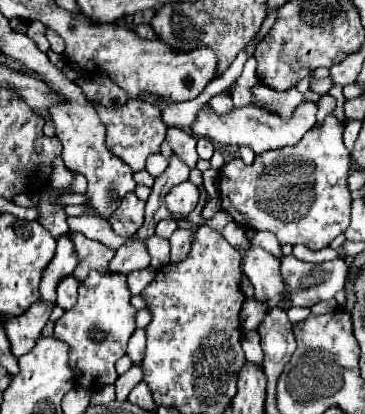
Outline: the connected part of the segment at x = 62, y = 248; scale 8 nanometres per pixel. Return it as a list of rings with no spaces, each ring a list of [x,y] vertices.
[[[67,234],[59,236],[57,238],[57,250],[55,250],[55,256],[53,260],[49,262],[49,266],[45,268],[43,272],[43,278],[41,278],[41,298],[43,300],[49,300],[49,302],[55,302],[57,294],[55,294],[55,288],[57,288],[57,282],[61,282],[61,278],[69,276],[73,272],[77,264],[77,252],[75,252],[75,246],[71,242],[71,238]]]

